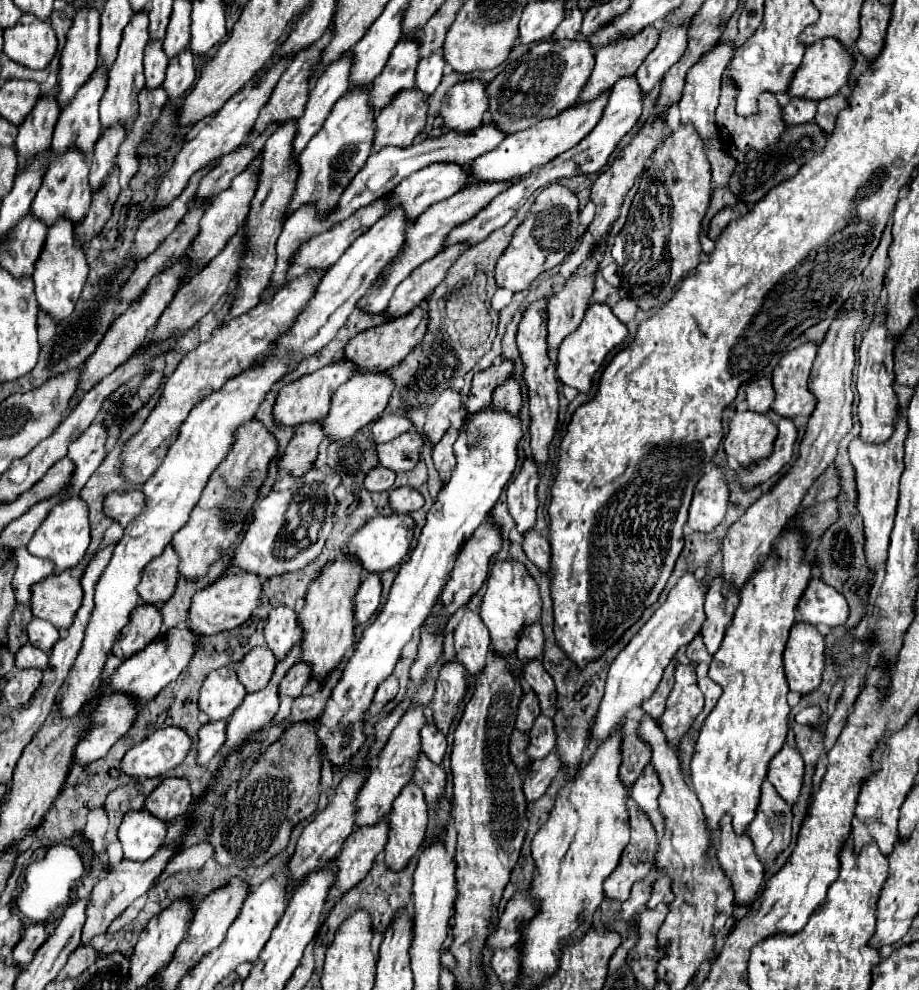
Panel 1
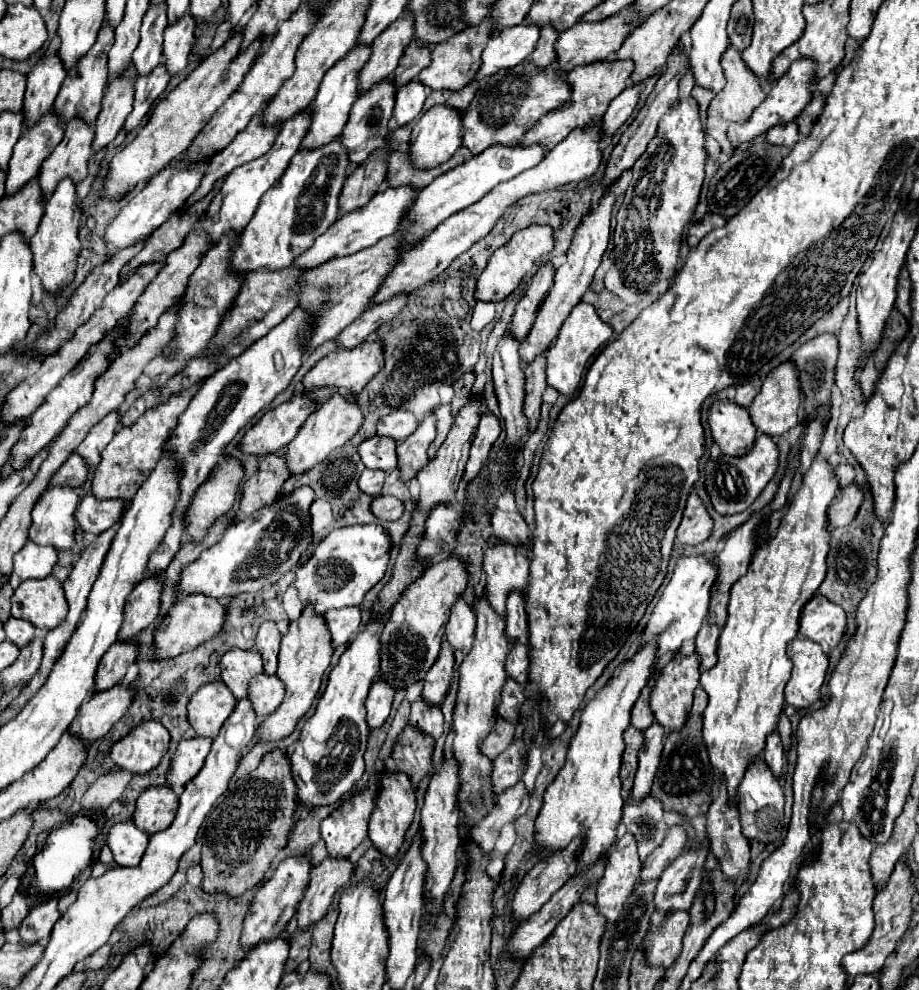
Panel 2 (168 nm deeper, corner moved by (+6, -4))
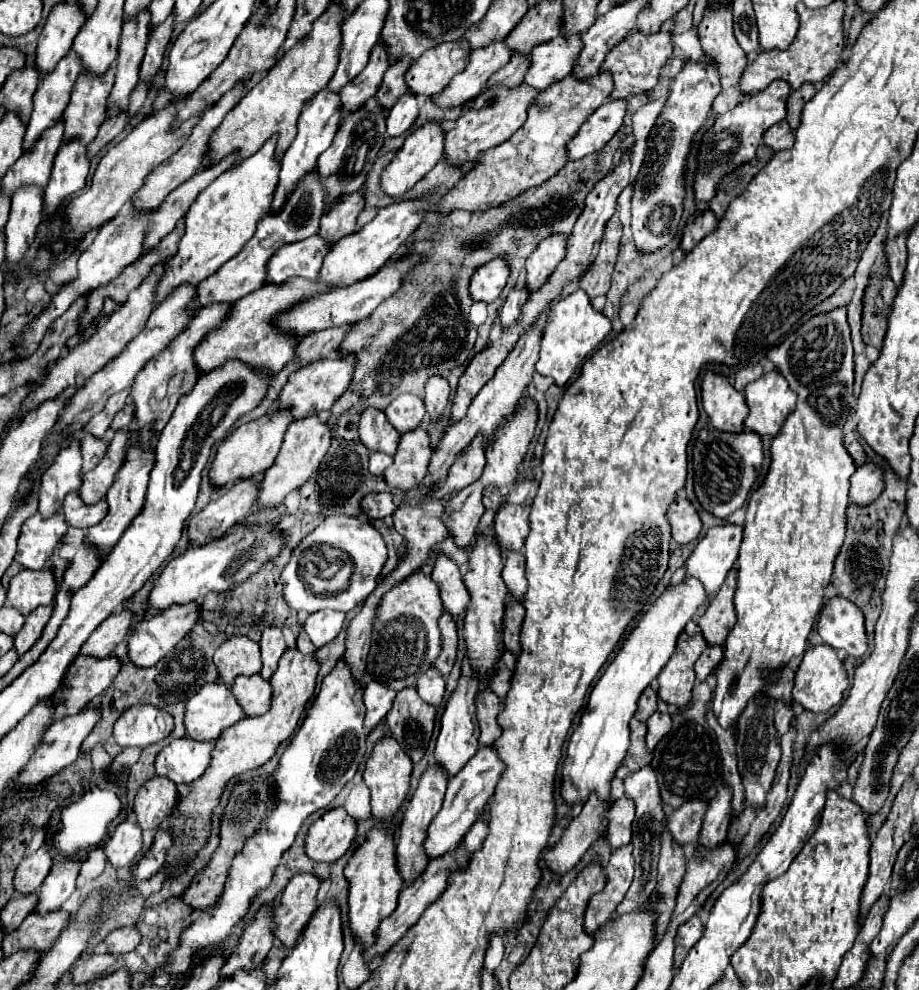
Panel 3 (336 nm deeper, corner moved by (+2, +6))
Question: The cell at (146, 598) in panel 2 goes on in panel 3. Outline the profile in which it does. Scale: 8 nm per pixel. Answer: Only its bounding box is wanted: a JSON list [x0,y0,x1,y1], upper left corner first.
[81,608,133,658]

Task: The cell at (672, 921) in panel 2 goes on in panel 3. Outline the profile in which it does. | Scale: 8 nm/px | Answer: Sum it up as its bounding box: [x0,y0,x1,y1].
[675,916,703,968]

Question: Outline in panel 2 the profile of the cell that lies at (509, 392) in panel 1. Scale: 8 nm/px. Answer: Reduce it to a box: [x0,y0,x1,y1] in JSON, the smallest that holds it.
[463,412,501,482]

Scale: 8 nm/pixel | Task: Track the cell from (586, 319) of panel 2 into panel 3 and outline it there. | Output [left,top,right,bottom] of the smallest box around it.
[535,290,613,386]

